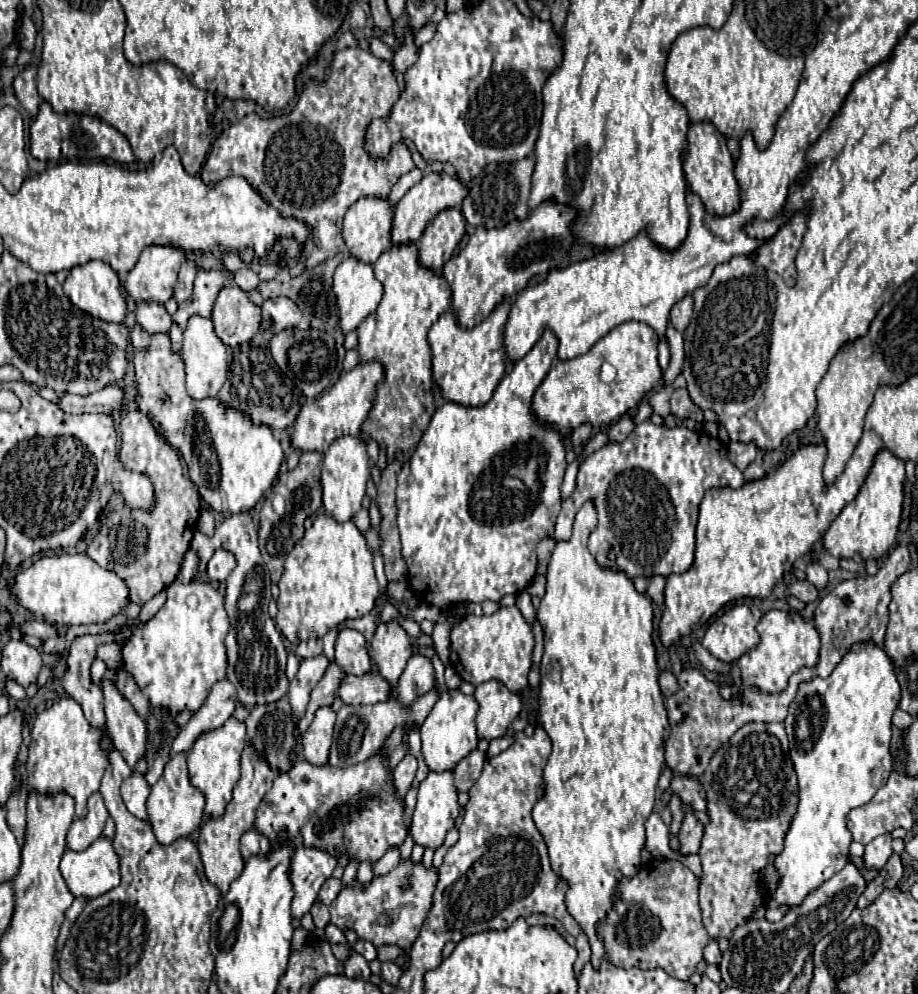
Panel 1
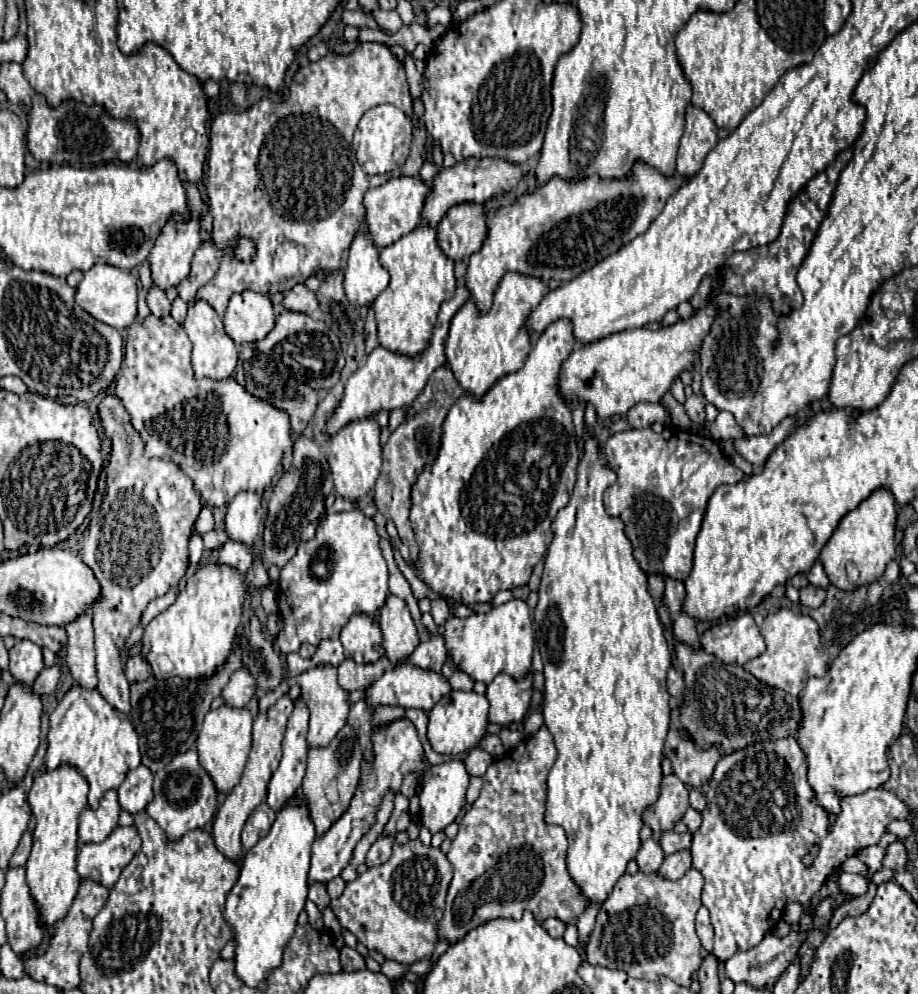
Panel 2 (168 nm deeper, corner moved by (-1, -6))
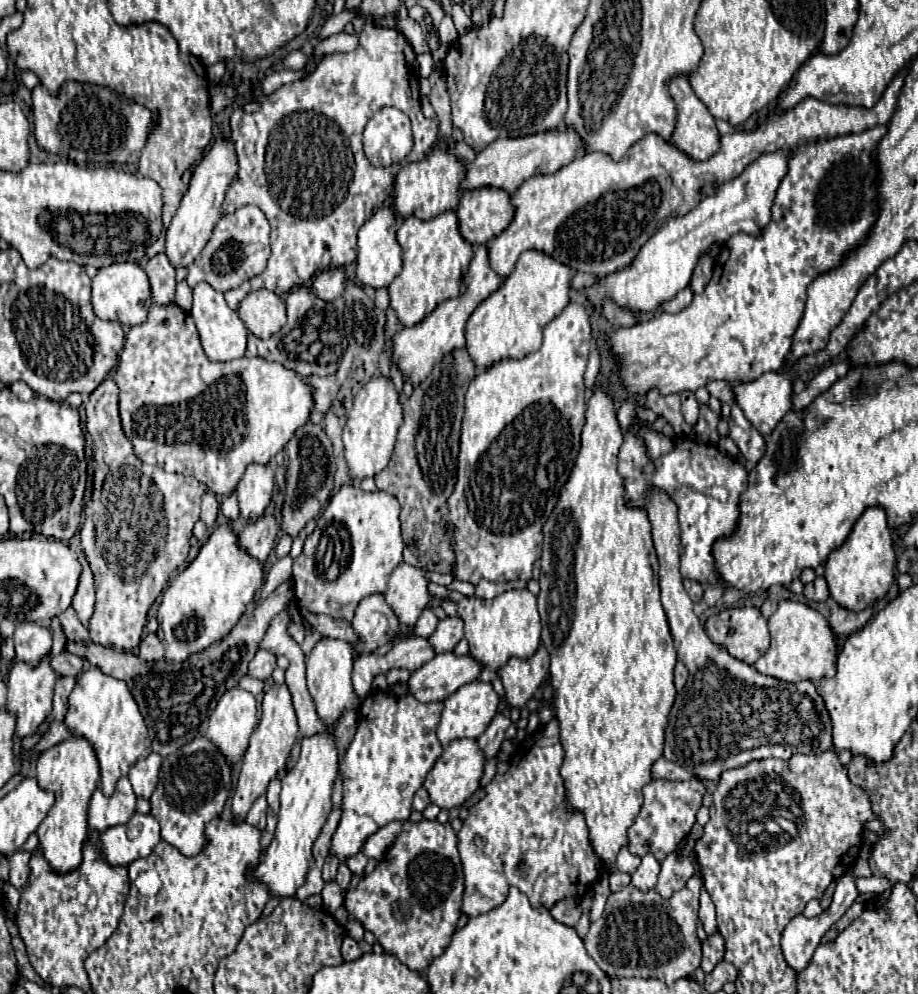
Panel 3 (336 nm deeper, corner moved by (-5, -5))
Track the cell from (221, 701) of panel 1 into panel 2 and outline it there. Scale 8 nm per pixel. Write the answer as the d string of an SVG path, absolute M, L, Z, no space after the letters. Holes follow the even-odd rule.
M239 669L231 675L227 687L223 689L223 699L231 707L245 707L255 693L255 677L247 669Z

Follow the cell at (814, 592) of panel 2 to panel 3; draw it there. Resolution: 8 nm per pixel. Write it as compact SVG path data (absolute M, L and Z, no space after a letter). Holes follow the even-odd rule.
M815 578L811 584L805 584L805 598L813 602L823 602L829 598L829 588L825 578Z

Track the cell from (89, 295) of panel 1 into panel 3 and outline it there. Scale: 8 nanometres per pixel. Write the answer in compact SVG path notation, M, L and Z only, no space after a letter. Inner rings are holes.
M125 262L125 264L111 264L107 268L99 268L99 272L93 278L93 310L101 320L113 320L113 322L121 322L125 326L135 326L135 324L143 324L143 320L147 320L147 300L149 300L149 308L153 304L151 300L151 290L149 290L149 280L147 274L133 262Z

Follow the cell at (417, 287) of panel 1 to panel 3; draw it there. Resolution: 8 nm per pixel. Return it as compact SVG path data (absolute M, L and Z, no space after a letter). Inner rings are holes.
M453 210L425 222L413 216L403 220L397 230L397 242L403 250L403 270L387 288L391 300L389 304L395 310L397 320L405 328L413 328L415 324L423 322L437 308L437 304L459 296L461 278L467 274L473 246L461 238Z

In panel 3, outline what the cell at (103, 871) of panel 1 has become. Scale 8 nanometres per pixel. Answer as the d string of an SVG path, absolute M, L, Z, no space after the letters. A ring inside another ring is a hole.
M133 814L133 818L127 824L111 826L101 834L101 852L109 866L129 866L137 858L145 858L153 852L157 842L161 840L159 834L159 822L151 814Z

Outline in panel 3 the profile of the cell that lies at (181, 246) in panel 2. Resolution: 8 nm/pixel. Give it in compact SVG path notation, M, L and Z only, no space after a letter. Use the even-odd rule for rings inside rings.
M219 140L213 144L207 156L197 164L189 182L189 190L183 196L179 210L175 212L167 228L165 254L173 264L173 268L189 268L201 254L213 232L213 226L219 220L219 208L227 192L227 184L231 184L233 178L235 178L235 152L231 152L231 144L227 144L227 140Z

